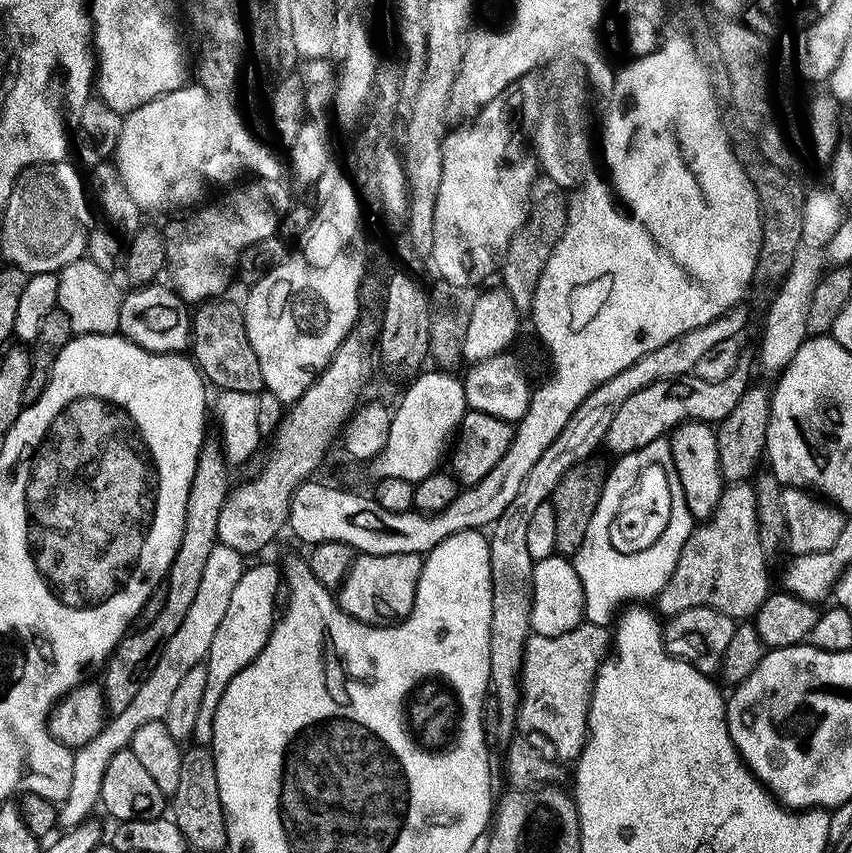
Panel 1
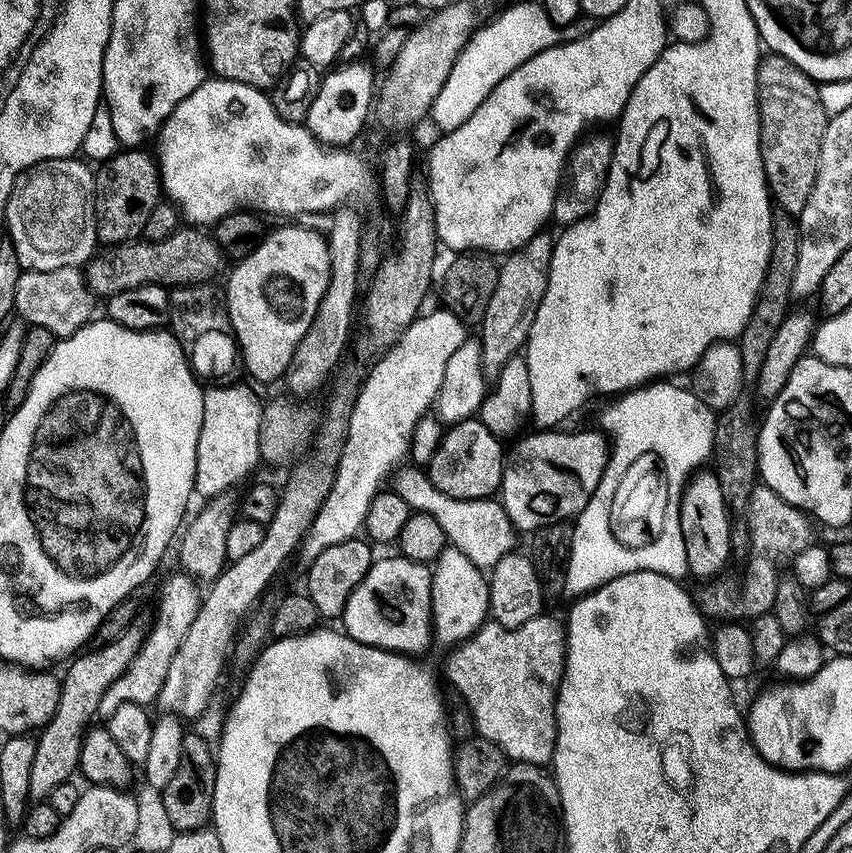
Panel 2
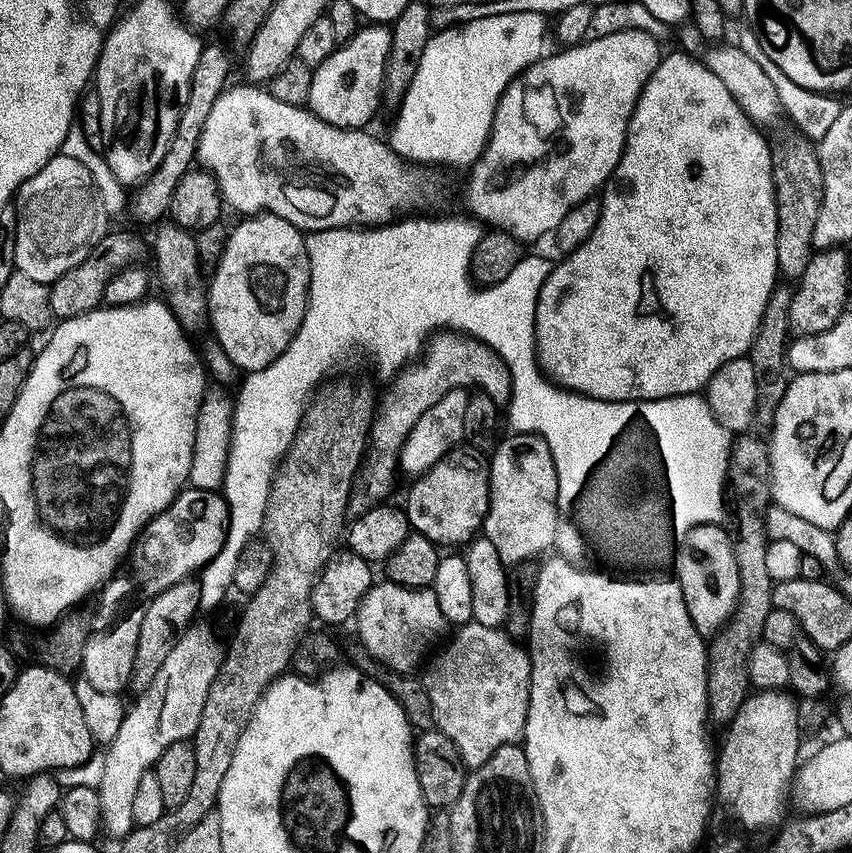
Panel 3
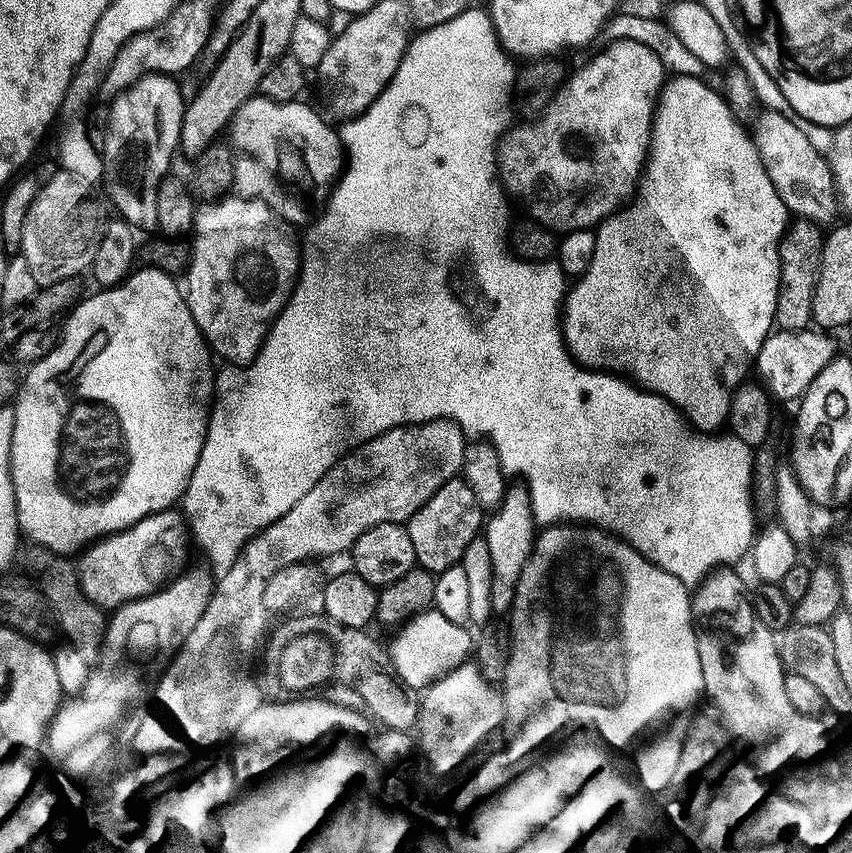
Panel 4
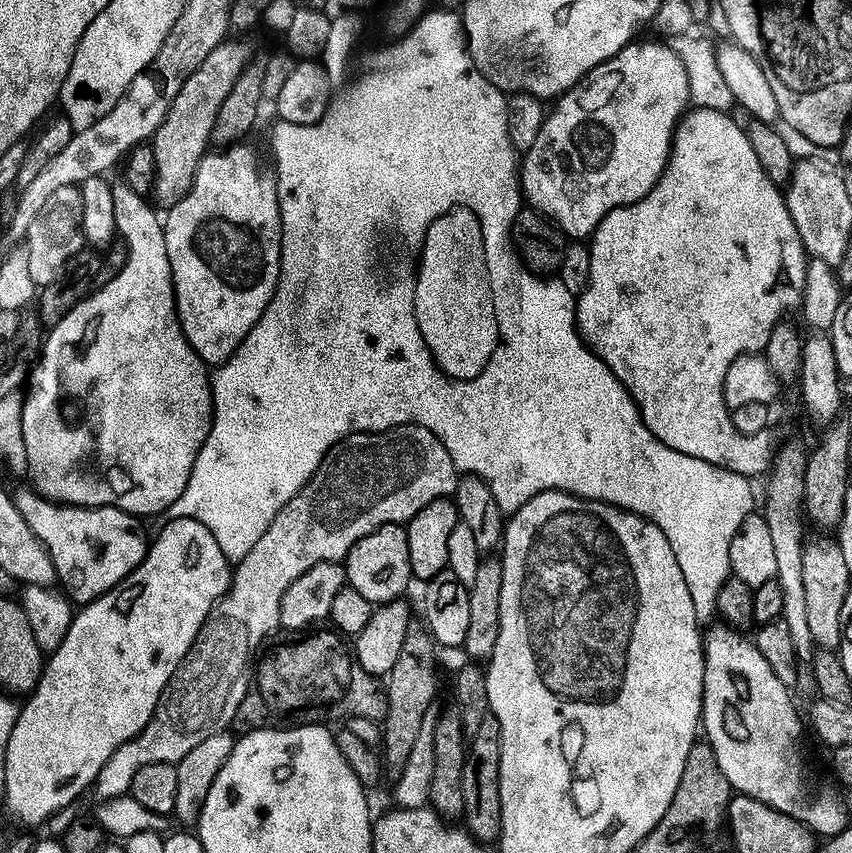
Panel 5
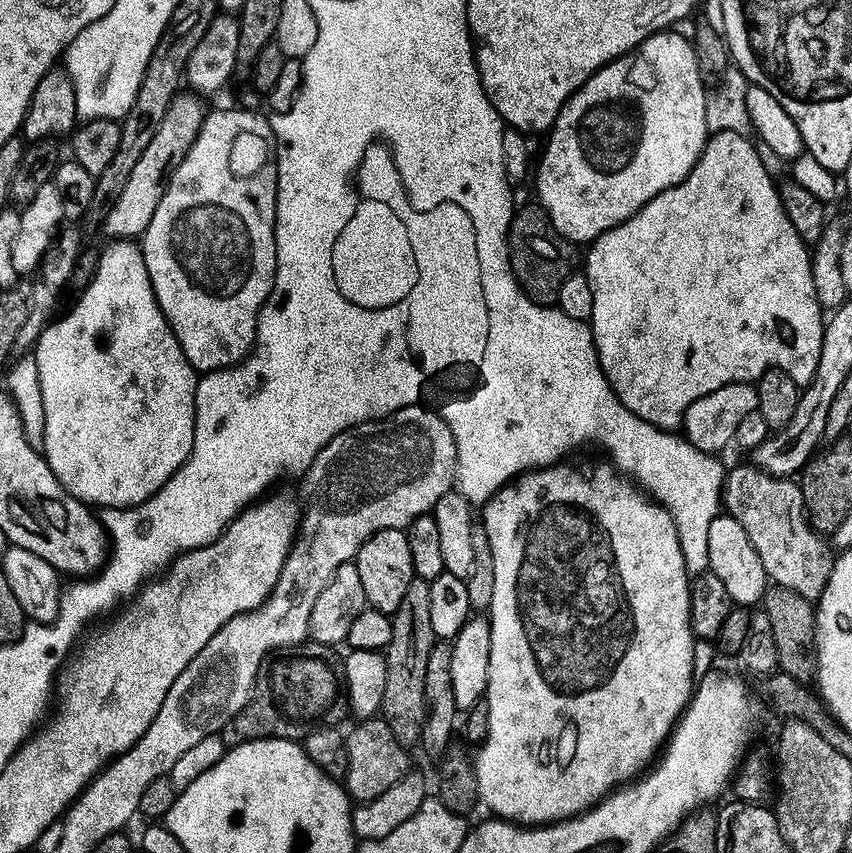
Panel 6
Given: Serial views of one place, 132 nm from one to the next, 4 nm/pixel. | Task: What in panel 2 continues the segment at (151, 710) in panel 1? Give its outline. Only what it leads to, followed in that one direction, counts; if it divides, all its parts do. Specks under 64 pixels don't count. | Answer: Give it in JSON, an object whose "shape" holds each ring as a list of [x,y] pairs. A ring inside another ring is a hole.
{"shape":[[[178,574],[168,584],[168,593],[164,596],[164,601],[160,604],[160,609],[156,612],[156,625],[152,629],[147,629],[144,643],[140,645],[138,654],[134,658],[134,662],[130,662],[130,666],[113,682],[106,690],[106,694],[102,694],[102,702],[100,703],[99,715],[107,718],[114,714],[114,710],[118,710],[118,706],[123,704],[143,704],[151,705],[159,697],[162,690],[162,682],[166,682],[166,670],[170,670],[170,662],[174,662],[174,654],[178,654],[178,646],[182,646],[182,640],[186,638],[186,630],[190,630],[190,626],[194,623],[194,618],[200,609],[202,599],[201,589],[196,589],[197,585],[191,579],[185,578]]]}

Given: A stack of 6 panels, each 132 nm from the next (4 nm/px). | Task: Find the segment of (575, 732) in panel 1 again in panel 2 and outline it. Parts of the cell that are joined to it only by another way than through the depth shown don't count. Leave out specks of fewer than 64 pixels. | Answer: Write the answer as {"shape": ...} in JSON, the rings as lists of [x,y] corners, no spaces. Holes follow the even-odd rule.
{"shape":[[[541,614],[517,628],[485,622],[473,636],[466,637],[449,651],[452,653],[444,664],[444,672],[455,695],[469,708],[476,736],[500,747],[509,761],[541,766],[551,761],[556,741],[556,692],[564,673],[565,635],[566,628],[561,621],[559,624],[554,617]]]}

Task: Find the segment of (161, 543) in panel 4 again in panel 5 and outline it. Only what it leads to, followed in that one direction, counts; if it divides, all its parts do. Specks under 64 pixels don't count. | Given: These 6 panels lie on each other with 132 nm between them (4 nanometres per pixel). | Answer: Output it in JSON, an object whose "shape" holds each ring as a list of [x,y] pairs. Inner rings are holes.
{"shape":[[[28,486],[14,492],[14,499],[22,518],[26,518],[26,526],[30,526],[42,546],[46,546],[54,562],[59,587],[73,605],[88,604],[118,586],[122,578],[130,575],[144,561],[144,555],[148,552],[149,537],[144,537],[144,528],[140,525],[143,523],[131,512],[123,512],[120,508],[77,508],[74,504],[58,504]]]}

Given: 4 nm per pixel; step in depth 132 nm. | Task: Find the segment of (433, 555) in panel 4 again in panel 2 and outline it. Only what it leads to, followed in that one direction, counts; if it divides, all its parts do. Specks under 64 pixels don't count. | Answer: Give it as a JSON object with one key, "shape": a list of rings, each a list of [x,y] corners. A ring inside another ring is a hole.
{"shape":[[[478,418],[451,425],[426,465],[430,482],[438,486],[442,494],[450,494],[450,498],[487,500],[495,497],[500,490],[506,463],[506,448],[500,444],[503,444],[501,437],[491,433]]]}

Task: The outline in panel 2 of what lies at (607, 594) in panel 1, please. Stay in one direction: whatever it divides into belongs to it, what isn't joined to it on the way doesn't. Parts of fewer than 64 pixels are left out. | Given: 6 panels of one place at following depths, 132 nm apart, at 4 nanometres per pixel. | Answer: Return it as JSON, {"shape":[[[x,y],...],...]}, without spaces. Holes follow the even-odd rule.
{"shape":[[[649,382],[631,389],[600,416],[599,427],[610,437],[612,445],[598,486],[586,507],[575,517],[576,529],[574,526],[570,532],[564,572],[565,593],[573,592],[573,597],[593,592],[606,582],[631,572],[657,572],[678,581],[689,575],[686,542],[682,542],[680,525],[680,495],[693,473],[709,463],[717,413],[697,398],[691,387],[679,388],[672,383],[676,382]]]}

